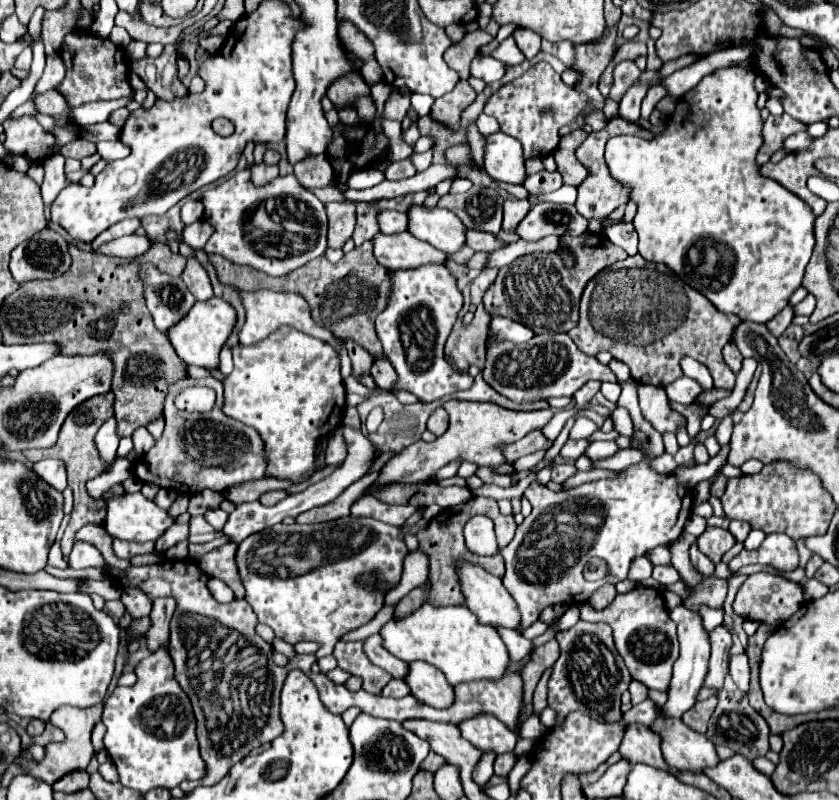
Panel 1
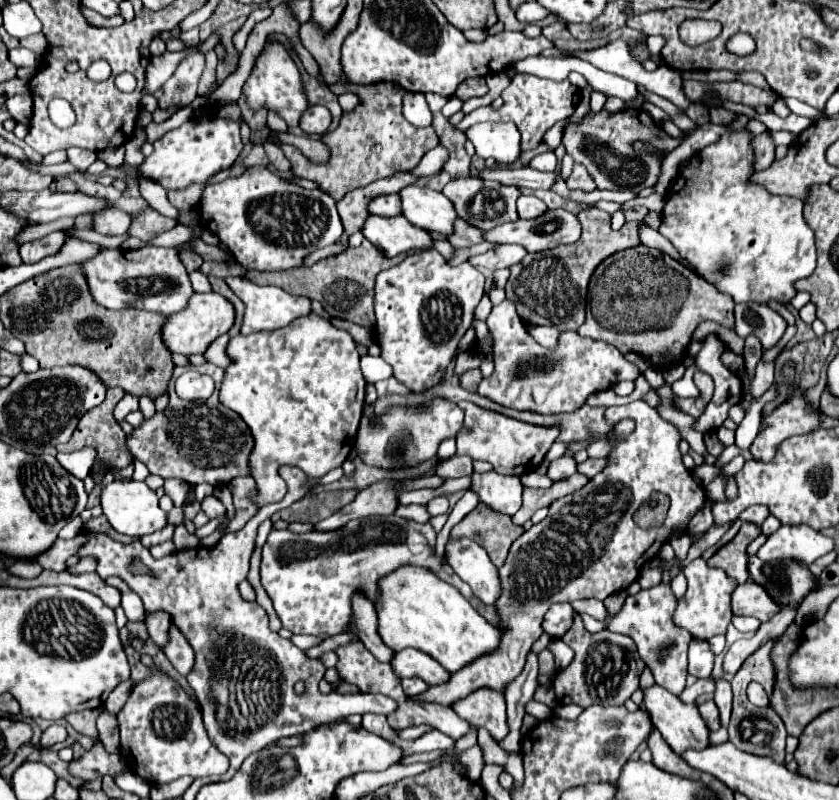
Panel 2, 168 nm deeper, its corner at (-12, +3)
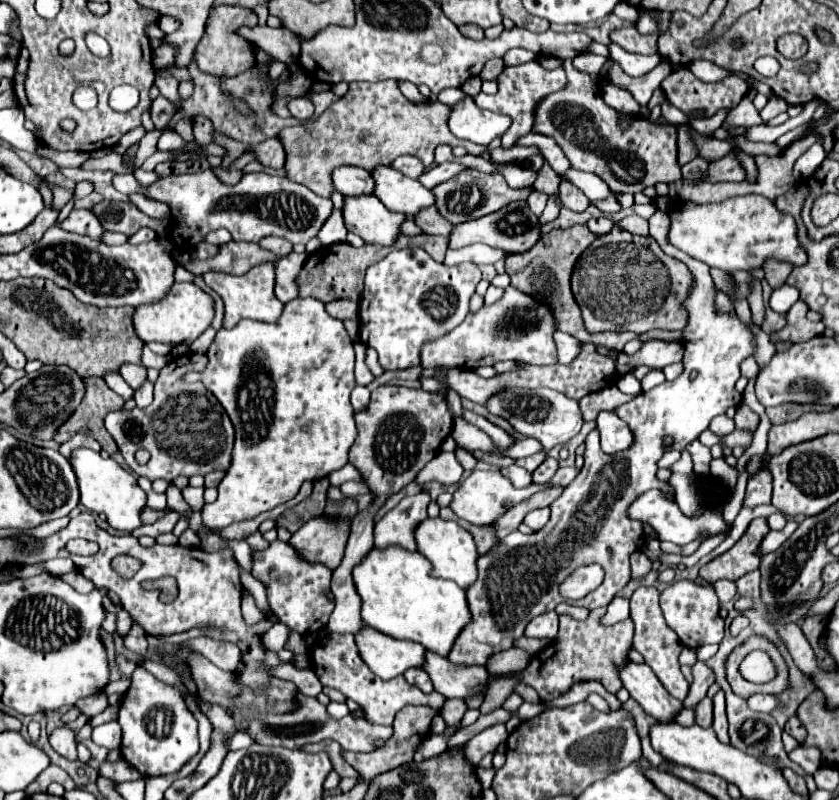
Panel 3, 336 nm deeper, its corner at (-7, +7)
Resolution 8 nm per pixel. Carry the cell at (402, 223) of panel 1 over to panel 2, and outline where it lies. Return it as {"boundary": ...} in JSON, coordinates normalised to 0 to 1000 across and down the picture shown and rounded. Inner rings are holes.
{"boundary":[[[451,244],[439,254],[439,264],[455,271],[477,269],[474,266],[474,244]]]}

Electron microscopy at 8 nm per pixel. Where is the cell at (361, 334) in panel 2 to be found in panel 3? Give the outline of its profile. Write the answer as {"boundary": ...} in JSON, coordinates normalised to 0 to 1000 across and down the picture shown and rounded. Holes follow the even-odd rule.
{"boundary":[[[397,376],[397,379],[390,379],[387,381],[387,386],[390,386],[390,391],[395,394],[395,396],[402,396],[402,399],[406,399],[406,401],[414,401],[414,399],[418,399],[418,401],[426,401],[426,389],[428,389],[428,384],[426,384],[426,379],[421,379],[421,376]]]}

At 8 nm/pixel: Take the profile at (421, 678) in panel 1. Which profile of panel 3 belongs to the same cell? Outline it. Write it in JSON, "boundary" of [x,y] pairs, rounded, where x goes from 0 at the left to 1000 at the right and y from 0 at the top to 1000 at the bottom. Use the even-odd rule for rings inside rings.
{"boundary":[[[433,784],[423,799],[433,826],[454,849],[468,849],[507,829],[507,809],[492,801],[473,801],[440,784]]]}

